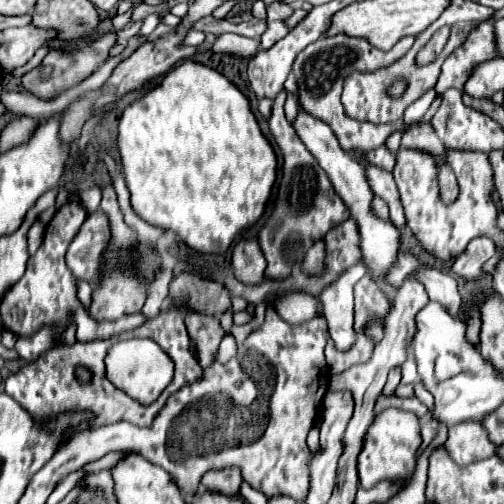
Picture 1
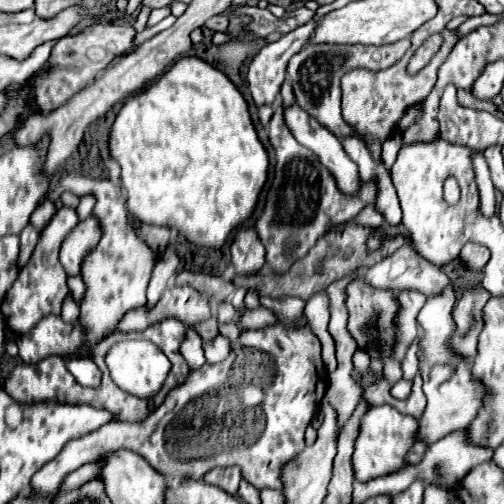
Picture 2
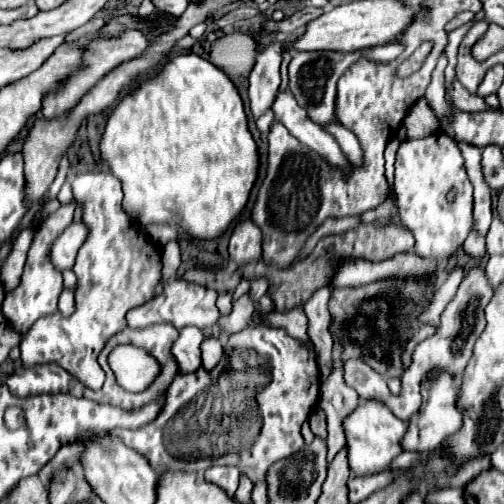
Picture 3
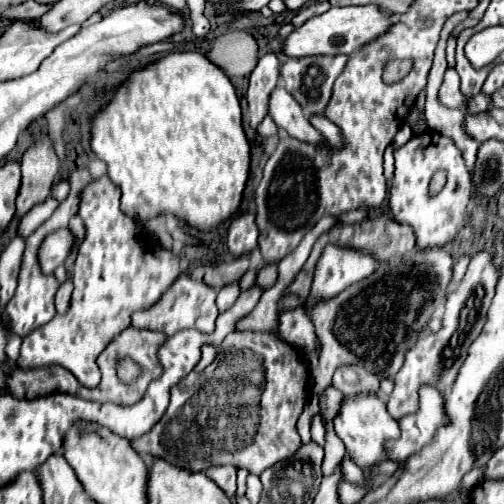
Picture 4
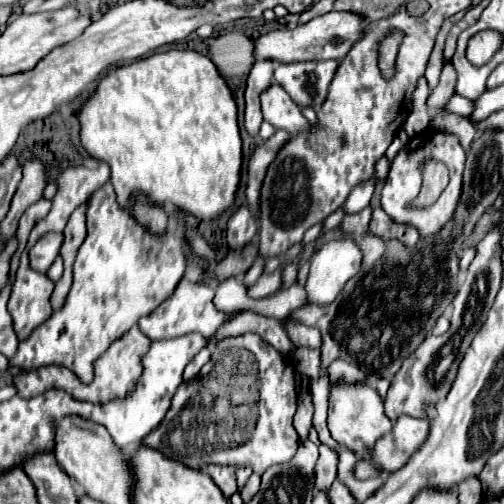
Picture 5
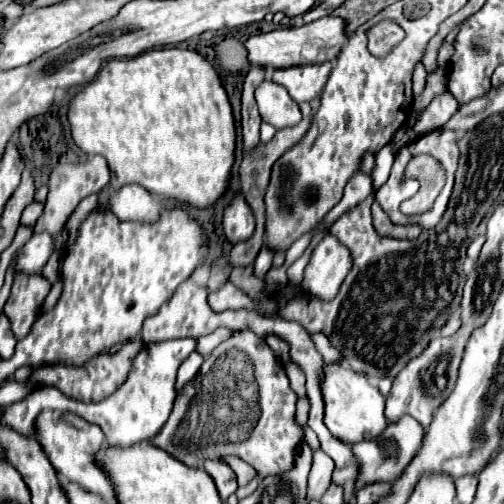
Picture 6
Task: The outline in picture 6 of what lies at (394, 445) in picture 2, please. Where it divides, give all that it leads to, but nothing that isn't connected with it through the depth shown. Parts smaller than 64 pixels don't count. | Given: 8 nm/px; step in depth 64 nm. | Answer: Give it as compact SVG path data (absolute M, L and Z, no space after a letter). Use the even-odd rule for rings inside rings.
M326 364L322 394L324 394L324 404L326 404L324 424L328 426L328 430L332 432L334 438L338 438L346 444L374 440L390 424L384 416L384 396L380 394L380 390L370 386L368 380L364 378L364 374L354 372L350 366Z

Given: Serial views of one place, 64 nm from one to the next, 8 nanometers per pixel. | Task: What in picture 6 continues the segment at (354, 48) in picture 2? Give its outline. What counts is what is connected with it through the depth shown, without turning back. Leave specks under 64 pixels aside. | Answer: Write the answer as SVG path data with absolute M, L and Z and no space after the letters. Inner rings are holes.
M306 64L300 68L278 68L272 72L272 80L288 90L288 94L300 102L318 102L328 82L332 64Z

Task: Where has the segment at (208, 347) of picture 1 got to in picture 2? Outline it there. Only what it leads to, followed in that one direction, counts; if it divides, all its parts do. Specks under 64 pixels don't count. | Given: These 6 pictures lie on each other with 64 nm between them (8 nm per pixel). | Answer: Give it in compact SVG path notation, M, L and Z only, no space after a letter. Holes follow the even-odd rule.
M208 318L204 322L198 322L192 328L196 330L196 334L200 334L202 342L212 342L214 338L220 336L220 332L218 332L218 320L216 318Z

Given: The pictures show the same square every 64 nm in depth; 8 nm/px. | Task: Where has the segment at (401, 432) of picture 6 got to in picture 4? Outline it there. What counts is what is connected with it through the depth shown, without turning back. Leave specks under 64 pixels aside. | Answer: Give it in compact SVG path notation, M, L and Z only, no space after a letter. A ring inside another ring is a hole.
M434 390L434 396L420 396L420 408L416 414L408 414L400 420L402 436L400 440L392 440L388 444L388 456L390 460L404 462L408 456L420 452L426 444L430 444L444 424L448 426L448 414L444 412L444 394Z

